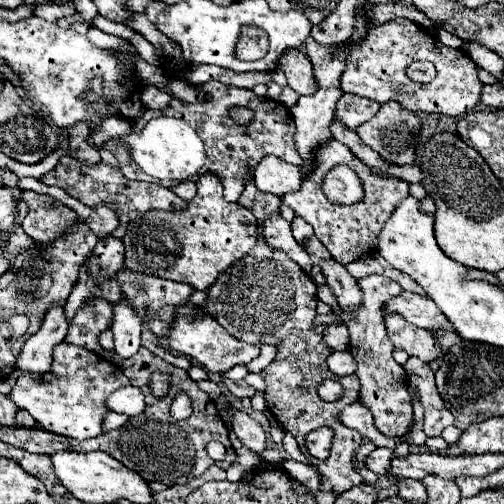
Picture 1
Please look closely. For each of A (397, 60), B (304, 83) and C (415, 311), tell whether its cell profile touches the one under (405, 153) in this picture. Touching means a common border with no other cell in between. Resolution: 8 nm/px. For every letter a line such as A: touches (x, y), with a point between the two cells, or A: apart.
A: touches (401, 104)
B: apart
C: apart

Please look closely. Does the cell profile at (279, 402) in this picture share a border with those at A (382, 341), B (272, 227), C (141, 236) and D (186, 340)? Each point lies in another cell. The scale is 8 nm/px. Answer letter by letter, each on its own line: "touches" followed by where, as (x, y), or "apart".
A: touches (360, 385)
B: touches (285, 252)
C: touches (234, 262)
D: touches (224, 328)

